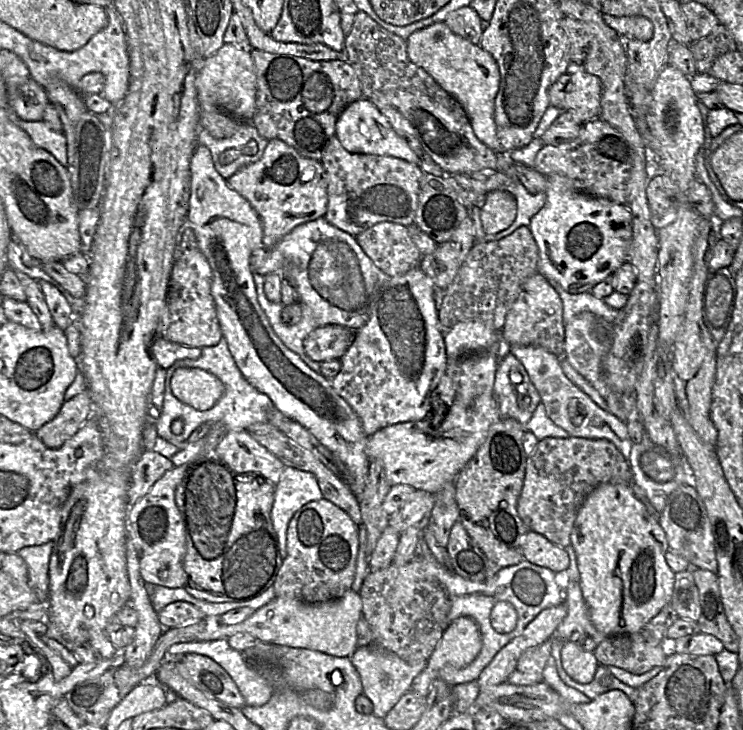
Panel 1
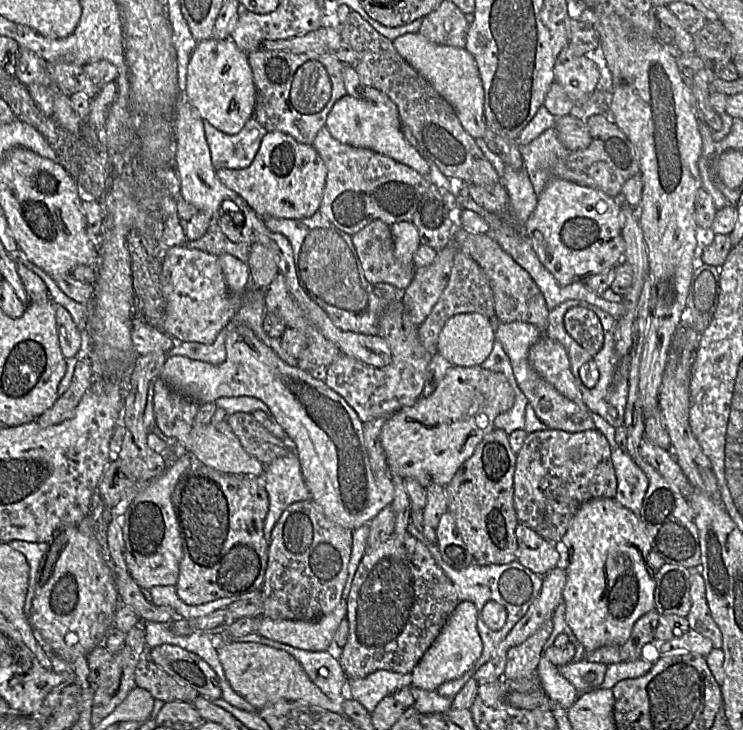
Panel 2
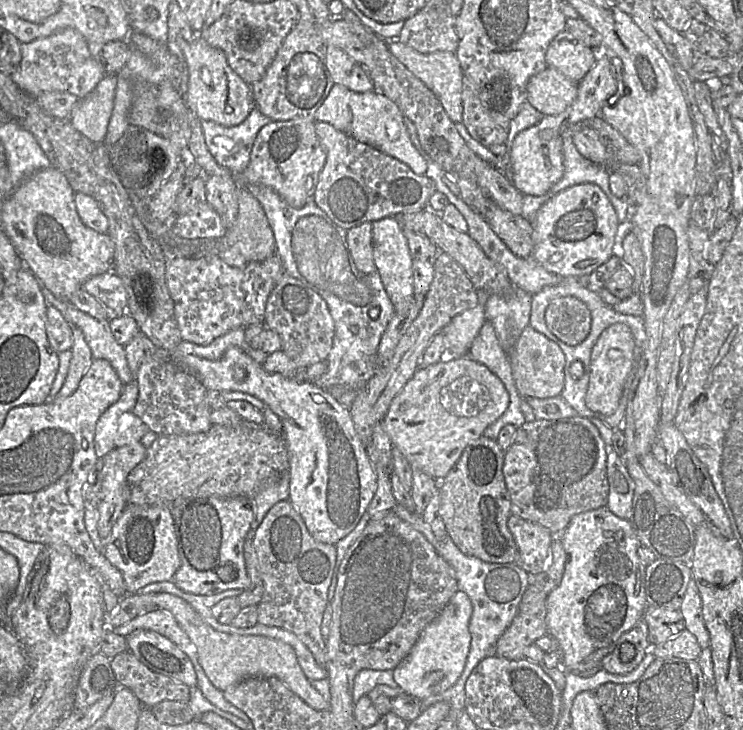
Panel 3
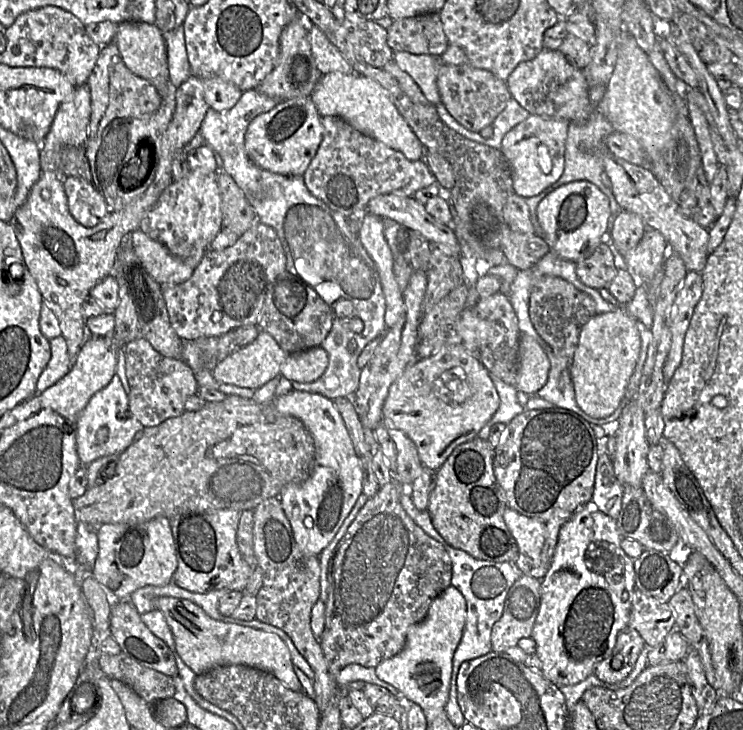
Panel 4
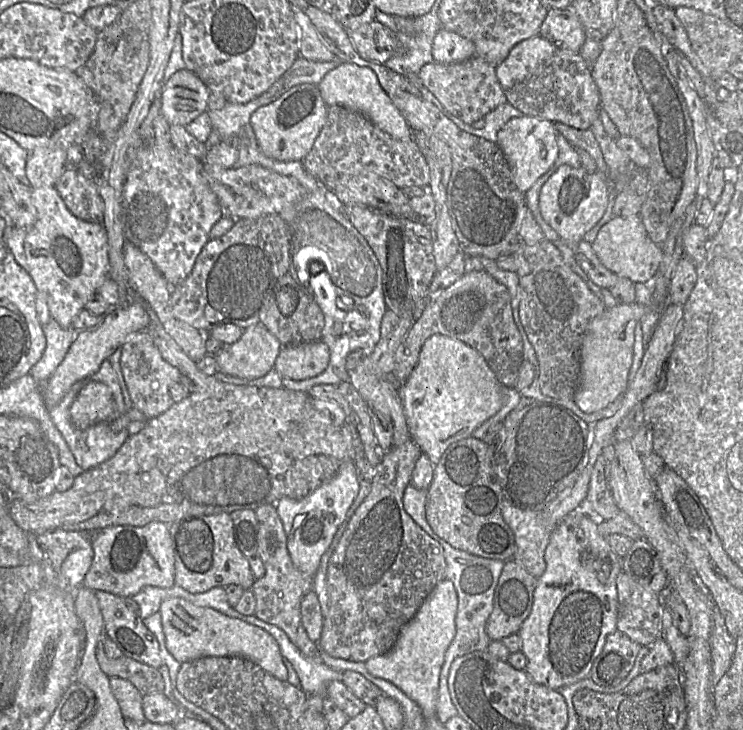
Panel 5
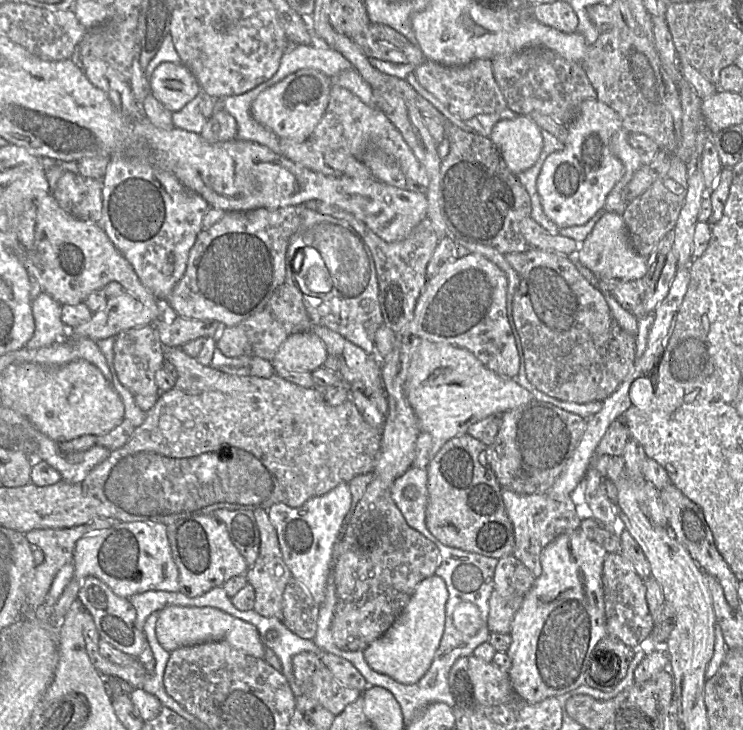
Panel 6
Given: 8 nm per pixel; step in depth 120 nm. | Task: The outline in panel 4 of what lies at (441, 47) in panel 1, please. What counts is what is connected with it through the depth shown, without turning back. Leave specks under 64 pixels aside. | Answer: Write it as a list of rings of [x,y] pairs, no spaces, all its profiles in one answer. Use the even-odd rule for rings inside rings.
[[[396,51],[393,60],[412,77],[429,102],[434,105],[441,103],[437,87],[437,73],[441,64],[439,57]]]

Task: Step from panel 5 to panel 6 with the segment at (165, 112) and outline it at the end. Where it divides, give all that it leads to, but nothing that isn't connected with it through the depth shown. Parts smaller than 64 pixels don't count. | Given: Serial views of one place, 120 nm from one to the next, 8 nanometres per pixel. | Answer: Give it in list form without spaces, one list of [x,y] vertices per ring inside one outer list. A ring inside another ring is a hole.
[[[170,62],[158,65],[149,77],[149,83],[151,93],[171,112],[181,110],[201,90],[184,65]]]

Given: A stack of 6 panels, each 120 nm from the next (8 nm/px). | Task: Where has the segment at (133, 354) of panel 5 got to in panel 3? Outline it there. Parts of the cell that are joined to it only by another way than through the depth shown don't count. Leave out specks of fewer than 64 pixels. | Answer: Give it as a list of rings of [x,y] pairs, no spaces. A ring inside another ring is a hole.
[[[147,359],[137,372],[138,397],[134,414],[158,436],[187,435],[208,431],[213,425],[206,403],[207,389],[199,378],[170,359]]]

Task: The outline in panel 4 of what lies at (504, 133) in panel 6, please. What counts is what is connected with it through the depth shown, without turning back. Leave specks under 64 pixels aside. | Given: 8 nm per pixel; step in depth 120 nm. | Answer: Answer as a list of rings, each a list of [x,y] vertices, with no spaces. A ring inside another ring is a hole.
[[[530,114],[505,134],[501,151],[510,165],[514,193],[524,198],[536,196],[560,179],[564,171],[569,125],[563,119]]]

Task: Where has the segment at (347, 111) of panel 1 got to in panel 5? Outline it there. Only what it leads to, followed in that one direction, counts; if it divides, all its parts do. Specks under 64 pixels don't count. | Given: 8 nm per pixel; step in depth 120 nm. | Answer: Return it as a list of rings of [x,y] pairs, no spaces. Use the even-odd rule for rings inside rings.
[[[348,62],[340,63],[327,72],[317,86],[327,107],[343,106],[364,115],[379,129],[395,138],[413,138],[413,131],[409,124],[383,90],[371,69]]]

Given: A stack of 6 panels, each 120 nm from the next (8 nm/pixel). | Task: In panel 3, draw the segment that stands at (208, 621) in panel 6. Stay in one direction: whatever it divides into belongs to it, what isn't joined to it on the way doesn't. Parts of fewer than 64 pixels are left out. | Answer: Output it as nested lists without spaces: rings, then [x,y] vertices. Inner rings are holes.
[[[169,593],[127,594],[108,614],[107,626],[115,628],[124,625],[137,616],[157,609],[172,613],[181,628],[196,646],[198,662],[214,687],[221,691],[234,686],[249,677],[274,677],[281,680],[294,694],[315,710],[328,710],[329,701],[312,686],[298,663],[293,648],[281,640],[265,636],[245,636],[216,631],[208,625],[197,611],[182,598]]]

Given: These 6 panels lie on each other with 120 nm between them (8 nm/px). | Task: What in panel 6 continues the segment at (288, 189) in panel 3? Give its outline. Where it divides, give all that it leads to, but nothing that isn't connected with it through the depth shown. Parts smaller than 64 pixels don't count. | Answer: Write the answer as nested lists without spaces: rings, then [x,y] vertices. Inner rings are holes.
[[[300,69],[262,91],[251,105],[251,116],[279,138],[307,140],[325,113],[331,84],[332,79],[320,71]]]

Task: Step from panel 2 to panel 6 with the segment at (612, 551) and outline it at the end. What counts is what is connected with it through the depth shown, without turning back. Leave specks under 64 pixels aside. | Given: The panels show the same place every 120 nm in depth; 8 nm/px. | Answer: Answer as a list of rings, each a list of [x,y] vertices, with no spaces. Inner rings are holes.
[[[580,529],[572,530],[559,535],[543,549],[540,555],[542,573],[539,577],[535,578],[532,587],[528,591],[520,608],[513,617],[509,632],[511,636],[511,643],[508,650],[505,652],[511,660],[511,667],[507,671],[511,685],[515,692],[525,701],[529,703],[538,703],[548,697],[559,697],[560,695],[563,695],[585,684],[586,671],[589,668],[592,652],[598,642],[607,636],[602,571],[605,557],[608,554],[609,553],[605,548],[596,543],[594,539],[588,538]]]

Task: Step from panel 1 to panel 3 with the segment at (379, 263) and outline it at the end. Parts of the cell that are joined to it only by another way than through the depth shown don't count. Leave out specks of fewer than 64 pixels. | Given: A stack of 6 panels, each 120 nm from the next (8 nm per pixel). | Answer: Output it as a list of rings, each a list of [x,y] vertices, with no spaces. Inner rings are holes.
[[[365,222],[347,232],[347,246],[358,270],[365,274],[377,271],[373,258],[372,223]]]

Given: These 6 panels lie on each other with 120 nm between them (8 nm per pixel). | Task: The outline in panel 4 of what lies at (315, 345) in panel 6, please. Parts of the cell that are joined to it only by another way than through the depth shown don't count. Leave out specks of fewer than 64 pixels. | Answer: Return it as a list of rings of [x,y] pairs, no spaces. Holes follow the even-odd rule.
[[[322,346],[288,354],[280,367],[280,375],[291,382],[310,383],[327,369],[328,354]]]

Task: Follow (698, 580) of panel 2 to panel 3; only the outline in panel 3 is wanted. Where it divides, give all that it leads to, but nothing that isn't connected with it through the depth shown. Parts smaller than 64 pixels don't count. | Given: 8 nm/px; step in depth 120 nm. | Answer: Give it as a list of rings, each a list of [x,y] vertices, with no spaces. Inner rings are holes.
[[[691,578],[679,608],[685,629],[692,633],[702,649],[708,648],[710,635],[702,617],[702,603],[695,581]]]

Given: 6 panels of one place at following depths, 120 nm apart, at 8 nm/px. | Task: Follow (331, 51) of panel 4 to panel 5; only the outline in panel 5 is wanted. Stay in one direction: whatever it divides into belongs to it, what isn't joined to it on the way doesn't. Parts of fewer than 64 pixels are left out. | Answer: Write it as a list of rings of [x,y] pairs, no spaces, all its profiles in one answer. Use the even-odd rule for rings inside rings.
[[[296,7],[292,8],[300,33],[300,56],[314,62],[329,62],[336,60],[335,54],[324,44],[308,16],[300,9]]]

